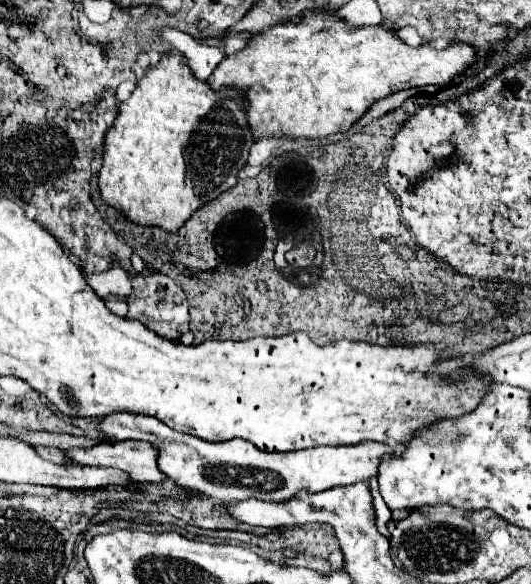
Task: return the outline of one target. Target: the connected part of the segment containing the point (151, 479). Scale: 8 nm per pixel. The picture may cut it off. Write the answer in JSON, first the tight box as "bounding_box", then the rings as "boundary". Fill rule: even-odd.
{"bounding_box":[66,443,164,483],"boundary":[[[100,443],[90,449],[66,449],[68,459],[80,465],[114,467],[128,473],[136,483],[160,483],[164,473],[158,469],[158,449],[150,443]]]}

